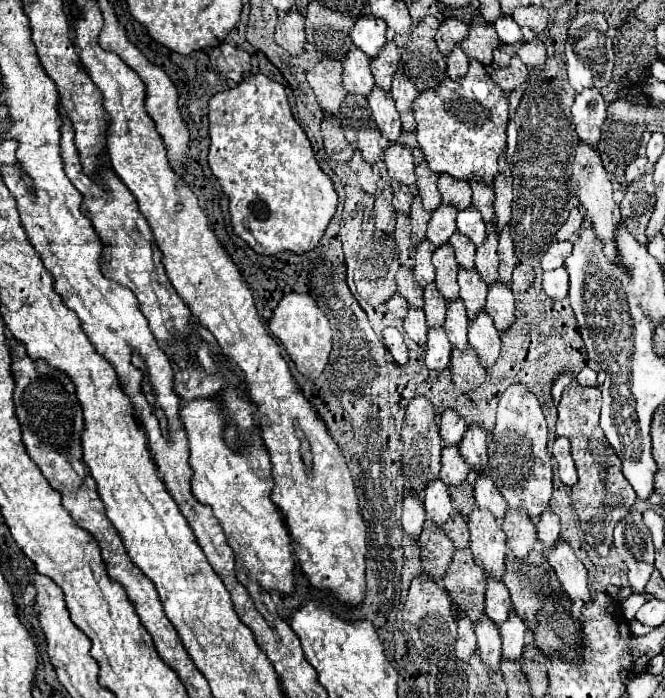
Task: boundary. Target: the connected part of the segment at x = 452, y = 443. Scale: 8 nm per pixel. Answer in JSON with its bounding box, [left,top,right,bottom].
[440,409,466,447]

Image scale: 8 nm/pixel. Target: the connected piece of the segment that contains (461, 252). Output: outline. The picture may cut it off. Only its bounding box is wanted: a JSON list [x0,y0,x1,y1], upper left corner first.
[448,231,476,269]

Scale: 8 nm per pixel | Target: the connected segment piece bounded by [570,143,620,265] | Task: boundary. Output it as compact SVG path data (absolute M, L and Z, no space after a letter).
M582 143L576 147L576 157L574 157L574 163L572 163L570 181L572 181L572 189L574 189L580 205L584 207L584 217L592 223L596 239L602 243L604 257L612 265L620 265L620 253L618 253L618 245L616 245L616 239L614 239L618 205L614 201L614 189L612 189L612 183L610 183L610 175L602 167L602 161L600 161L600 155L598 155L596 149L590 149L590 145L582 145Z

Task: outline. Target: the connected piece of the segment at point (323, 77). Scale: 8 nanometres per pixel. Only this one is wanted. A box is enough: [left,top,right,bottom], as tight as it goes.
[308,59,346,115]

